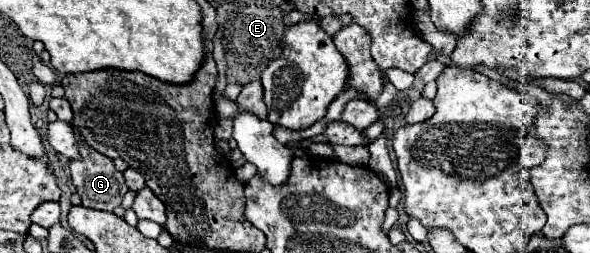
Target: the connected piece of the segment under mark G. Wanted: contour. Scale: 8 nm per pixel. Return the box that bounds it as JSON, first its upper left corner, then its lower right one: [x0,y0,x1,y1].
[69,129,129,211]

